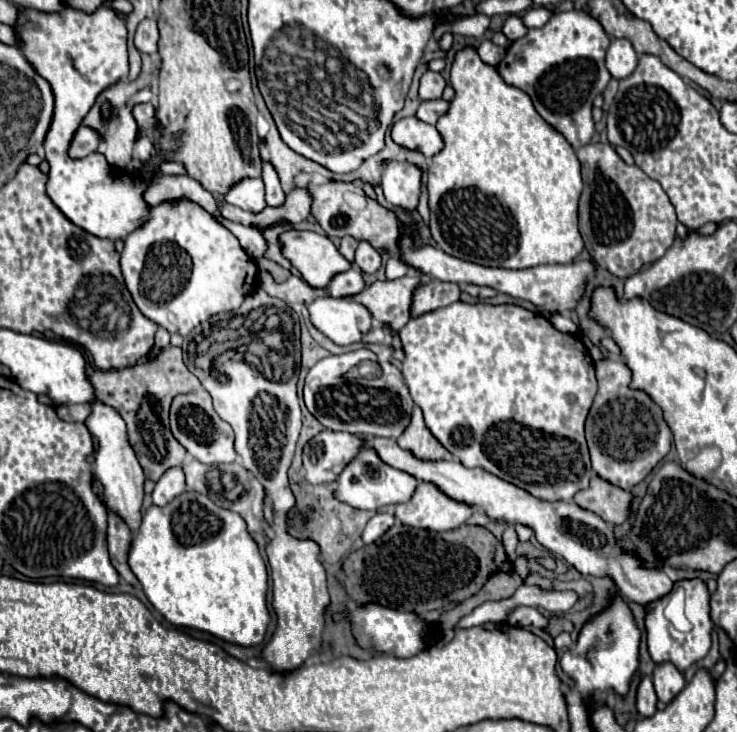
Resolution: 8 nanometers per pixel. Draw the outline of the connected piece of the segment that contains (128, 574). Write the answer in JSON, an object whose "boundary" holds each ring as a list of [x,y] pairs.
{"boundary":[[[109,514],[109,528],[107,528],[107,542],[109,542],[109,554],[111,564],[117,568],[123,580],[127,580],[131,586],[137,584],[135,574],[131,572],[127,564],[129,556],[129,542],[131,542],[131,530],[123,520],[119,520],[115,514]]]}

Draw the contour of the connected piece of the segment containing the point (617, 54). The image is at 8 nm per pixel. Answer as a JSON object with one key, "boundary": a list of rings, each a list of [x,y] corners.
{"boundary":[[[615,38],[611,40],[611,46],[607,50],[607,70],[611,72],[613,78],[621,80],[627,78],[635,66],[637,66],[637,52],[633,50],[631,42],[625,38]]]}

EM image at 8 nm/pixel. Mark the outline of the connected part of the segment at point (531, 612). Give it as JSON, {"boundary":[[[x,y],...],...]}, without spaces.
{"boundary":[[[517,606],[515,610],[509,612],[507,622],[515,628],[527,628],[527,626],[535,626],[535,628],[545,628],[547,626],[547,618],[541,616],[535,608],[527,608],[527,606]]]}

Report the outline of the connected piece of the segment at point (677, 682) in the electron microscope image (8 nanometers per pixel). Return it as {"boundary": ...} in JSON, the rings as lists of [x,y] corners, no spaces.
{"boundary":[[[659,664],[653,672],[653,684],[659,700],[663,704],[669,704],[685,686],[683,674],[673,664]]]}

